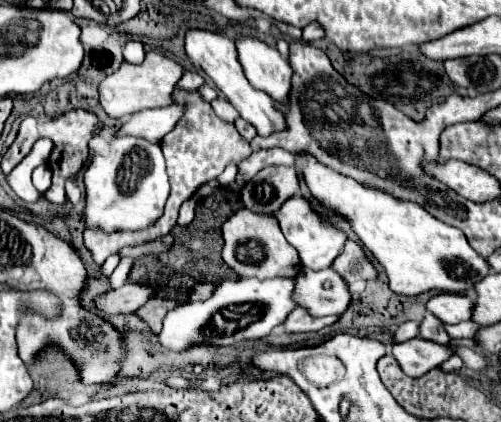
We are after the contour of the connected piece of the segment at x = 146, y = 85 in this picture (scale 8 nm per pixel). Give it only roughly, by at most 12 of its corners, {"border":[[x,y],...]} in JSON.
{"border":[[157,49],[101,81],[101,105],[123,117],[171,105],[183,67]]}

